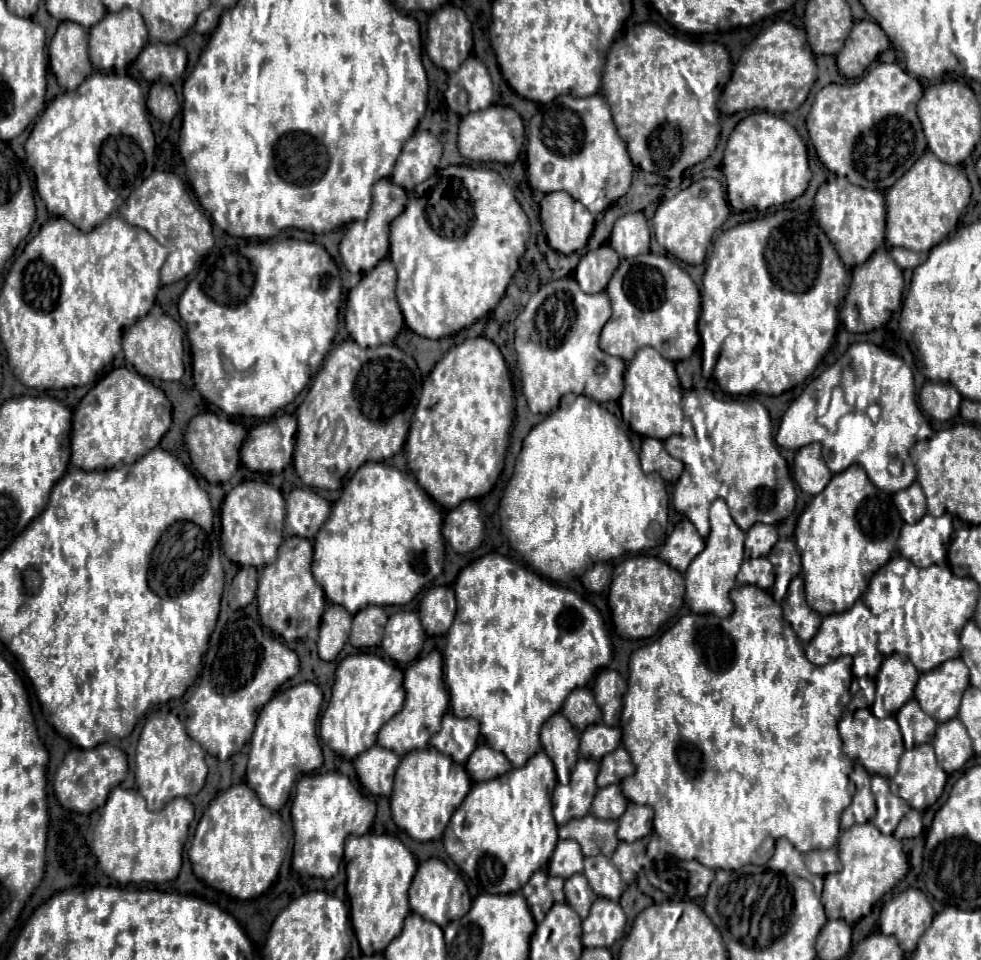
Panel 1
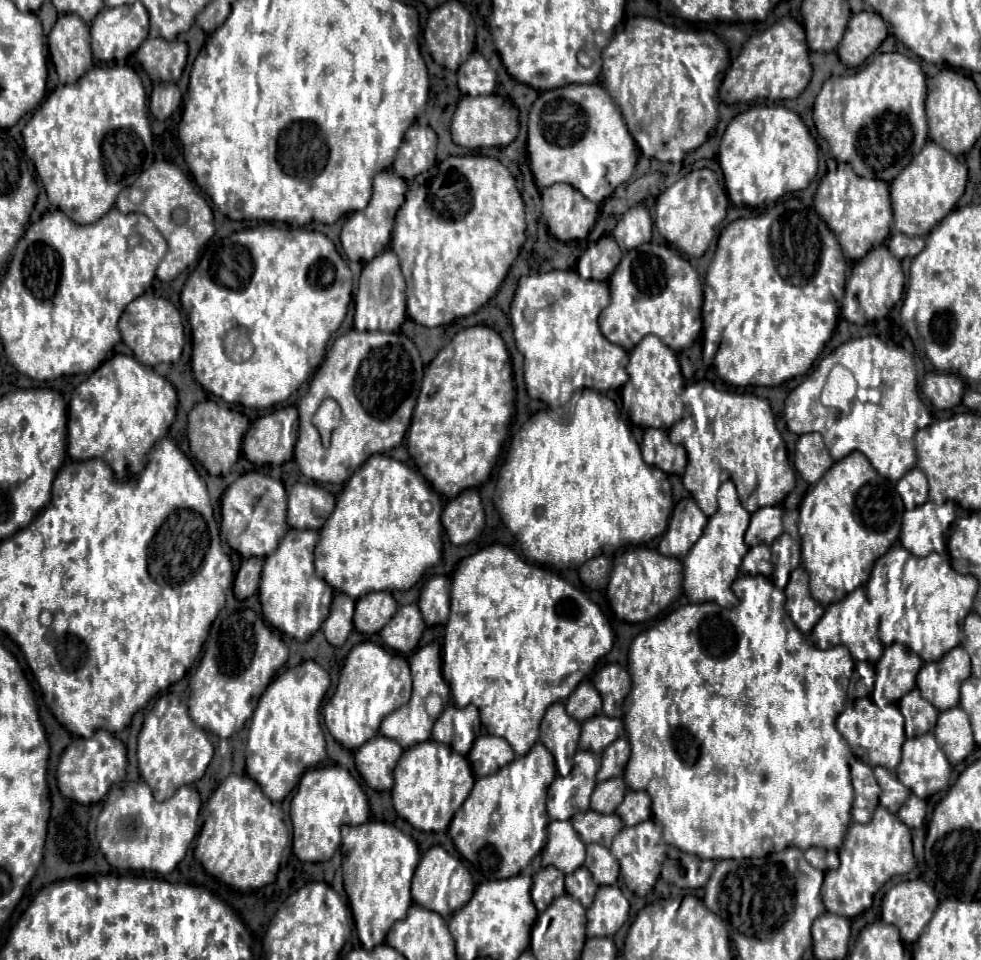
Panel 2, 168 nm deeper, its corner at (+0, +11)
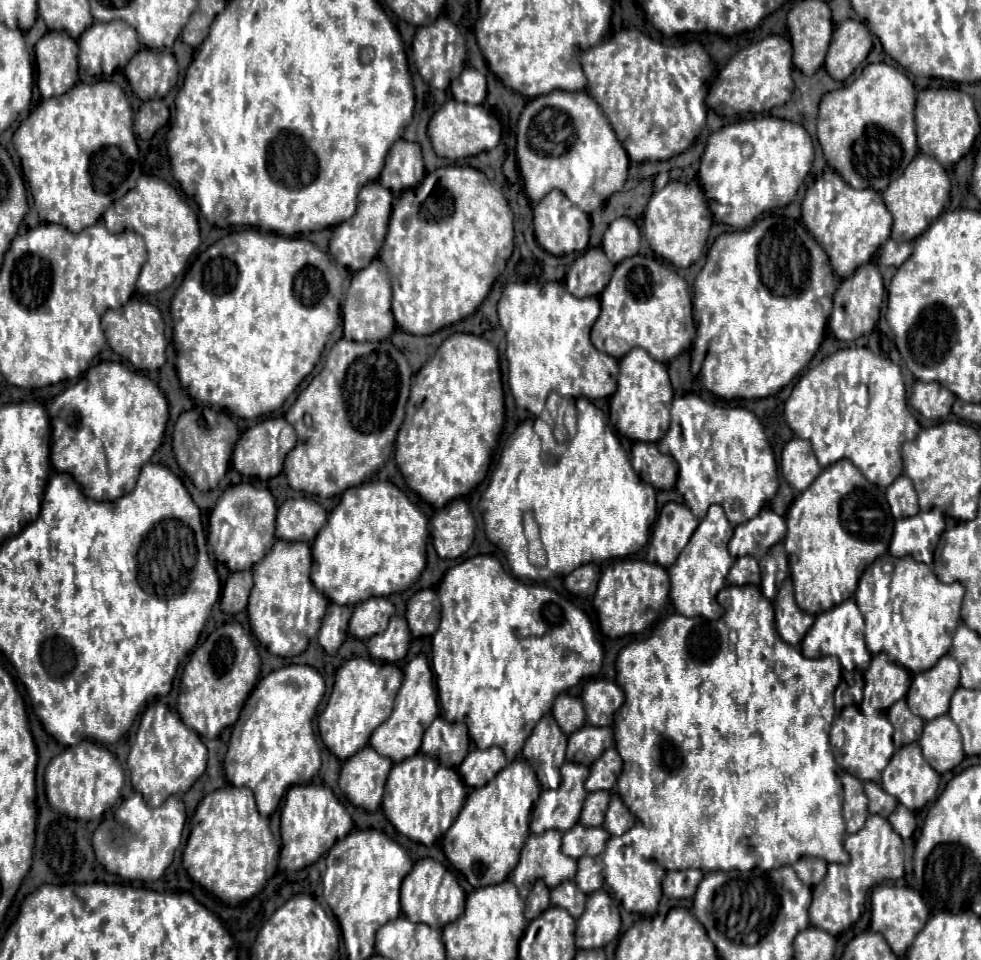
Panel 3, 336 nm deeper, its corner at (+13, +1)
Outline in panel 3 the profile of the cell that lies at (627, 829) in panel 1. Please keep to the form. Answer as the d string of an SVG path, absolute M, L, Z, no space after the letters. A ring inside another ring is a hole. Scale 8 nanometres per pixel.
M614 793L610 799L610 807L606 811L606 821L604 829L612 835L622 835L624 831L632 829L636 825L636 817L628 811L628 807L622 803L620 795Z

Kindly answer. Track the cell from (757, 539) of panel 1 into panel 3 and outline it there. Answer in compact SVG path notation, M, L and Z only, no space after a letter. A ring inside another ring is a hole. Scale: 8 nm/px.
M762 509L754 519L736 525L734 537L728 543L728 551L734 559L751 555L760 560L764 553L786 535L784 517L770 509Z

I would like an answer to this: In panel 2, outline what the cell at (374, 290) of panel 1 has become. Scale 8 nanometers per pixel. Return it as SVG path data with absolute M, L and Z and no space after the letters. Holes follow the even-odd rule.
M385 249L363 267L359 289L355 295L355 329L357 331L385 331L397 333L405 321L405 279L401 275L399 259L391 249Z

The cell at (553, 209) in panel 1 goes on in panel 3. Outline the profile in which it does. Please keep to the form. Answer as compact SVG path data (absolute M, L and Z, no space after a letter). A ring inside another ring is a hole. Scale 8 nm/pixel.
M550 191L536 207L534 207L534 233L536 241L552 255L566 255L574 251L584 251L588 247L588 231L590 219L584 211L580 211L574 203L570 203L560 191Z

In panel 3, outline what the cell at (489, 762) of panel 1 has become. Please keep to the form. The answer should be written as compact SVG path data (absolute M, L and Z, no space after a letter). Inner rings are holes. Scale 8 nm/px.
M498 747L488 749L474 749L466 755L462 765L458 767L460 777L468 787L484 787L484 783L492 781L498 771L506 767L504 753Z

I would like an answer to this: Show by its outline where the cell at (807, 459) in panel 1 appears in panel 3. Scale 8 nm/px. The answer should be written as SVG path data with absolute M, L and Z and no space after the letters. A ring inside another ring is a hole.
M792 439L782 449L782 463L780 463L784 479L796 489L804 491L810 487L810 483L818 477L822 467L818 469L818 461L812 453L810 441L804 439Z

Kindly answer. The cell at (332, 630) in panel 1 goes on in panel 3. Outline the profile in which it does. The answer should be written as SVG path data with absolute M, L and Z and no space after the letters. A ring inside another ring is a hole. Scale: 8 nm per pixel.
M336 603L328 605L328 611L322 619L322 627L318 631L318 643L328 655L334 655L342 645L348 631L350 615L352 615L352 607L340 607Z

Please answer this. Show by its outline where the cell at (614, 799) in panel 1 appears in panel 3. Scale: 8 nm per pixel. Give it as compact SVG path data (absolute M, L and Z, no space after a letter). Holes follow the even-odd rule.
M596 791L596 793L588 793L584 807L582 807L582 815L580 815L580 823L586 827L600 827L604 823L604 815L610 803L610 791Z

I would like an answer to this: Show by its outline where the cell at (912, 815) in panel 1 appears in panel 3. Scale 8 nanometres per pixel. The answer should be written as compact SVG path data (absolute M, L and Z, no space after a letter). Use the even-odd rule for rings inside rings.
M898 805L894 809L894 813L888 817L890 825L894 827L894 831L902 837L902 839L908 839L914 829L916 829L916 821L914 821L914 813L910 809L906 809L904 805Z

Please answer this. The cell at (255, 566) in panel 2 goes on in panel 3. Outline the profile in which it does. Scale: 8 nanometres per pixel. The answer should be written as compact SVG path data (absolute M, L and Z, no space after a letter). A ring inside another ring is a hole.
M236 571L228 577L224 591L222 591L222 599L220 599L220 609L224 613L238 613L246 609L248 603L248 595L252 589L252 571Z

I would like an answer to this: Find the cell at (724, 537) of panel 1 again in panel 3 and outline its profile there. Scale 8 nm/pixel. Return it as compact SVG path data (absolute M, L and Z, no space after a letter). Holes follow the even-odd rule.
M712 505L706 517L700 521L698 529L690 537L684 551L678 555L676 563L668 567L670 580L670 599L676 611L684 617L706 617L706 619L720 619L722 607L716 601L718 591L726 585L726 575L734 563L728 553L728 541L734 535L734 527L724 515L720 505Z

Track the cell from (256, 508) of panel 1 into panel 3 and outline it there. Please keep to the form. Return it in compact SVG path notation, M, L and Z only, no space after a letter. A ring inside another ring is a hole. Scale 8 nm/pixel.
M238 483L222 493L216 507L211 509L208 525L208 545L214 551L216 560L228 565L230 571L252 569L274 543L274 521L276 521L276 501L268 489L258 489L250 483Z

